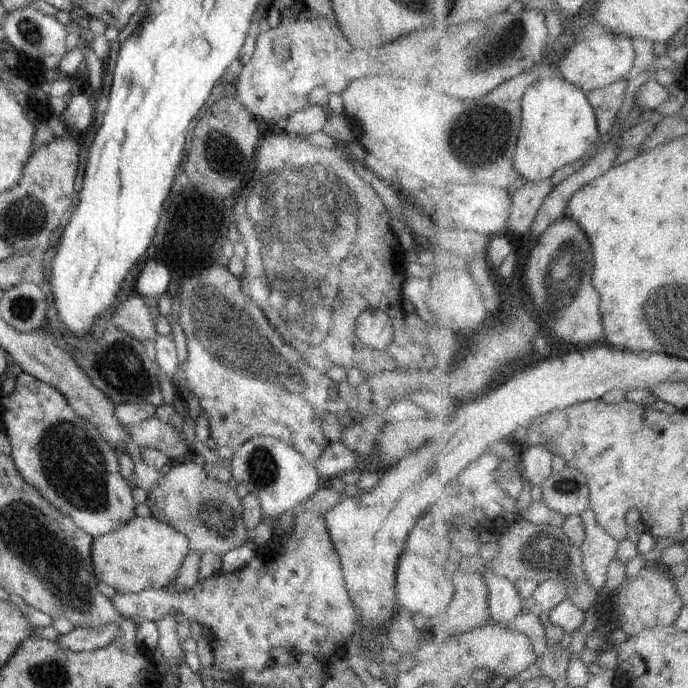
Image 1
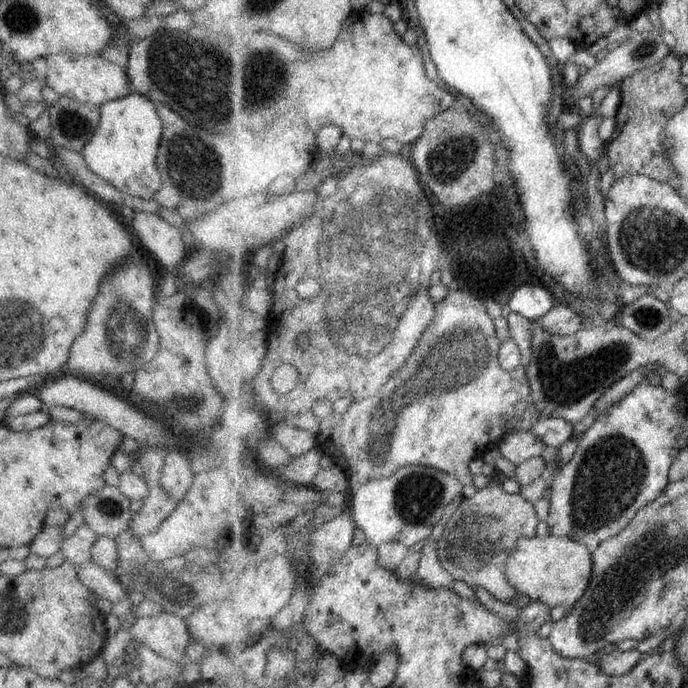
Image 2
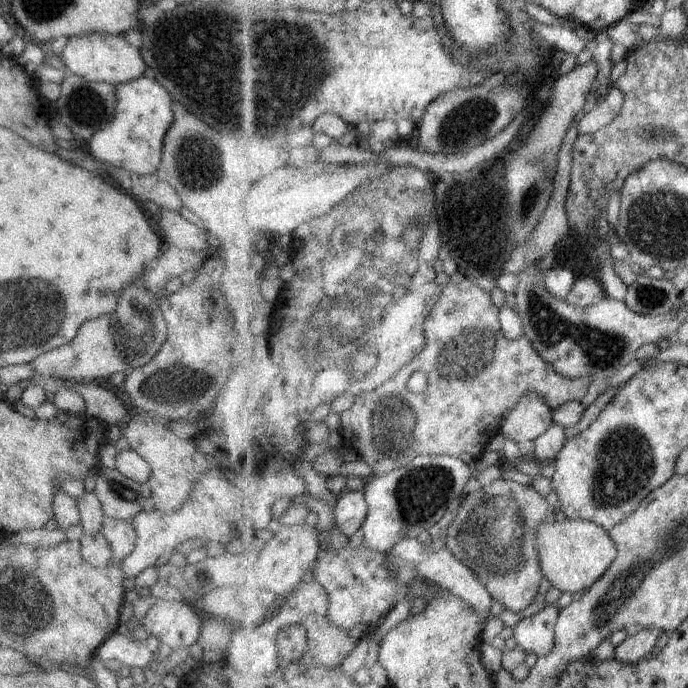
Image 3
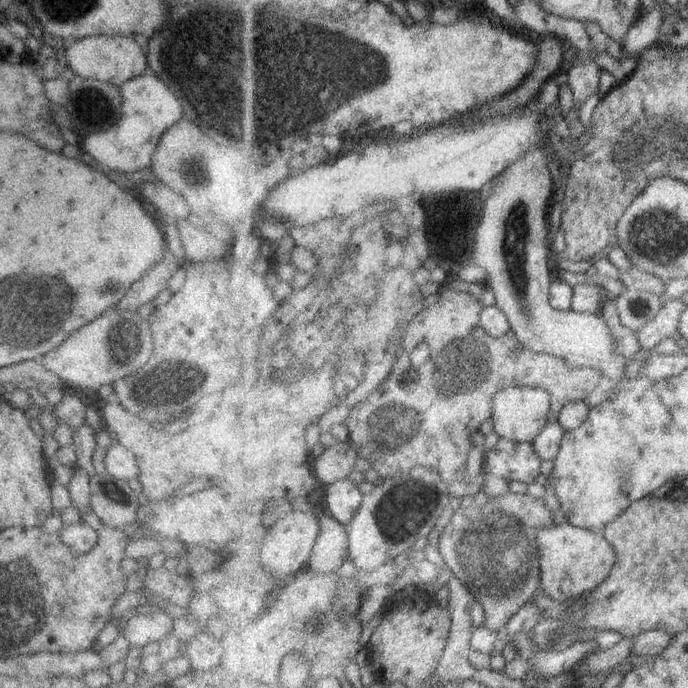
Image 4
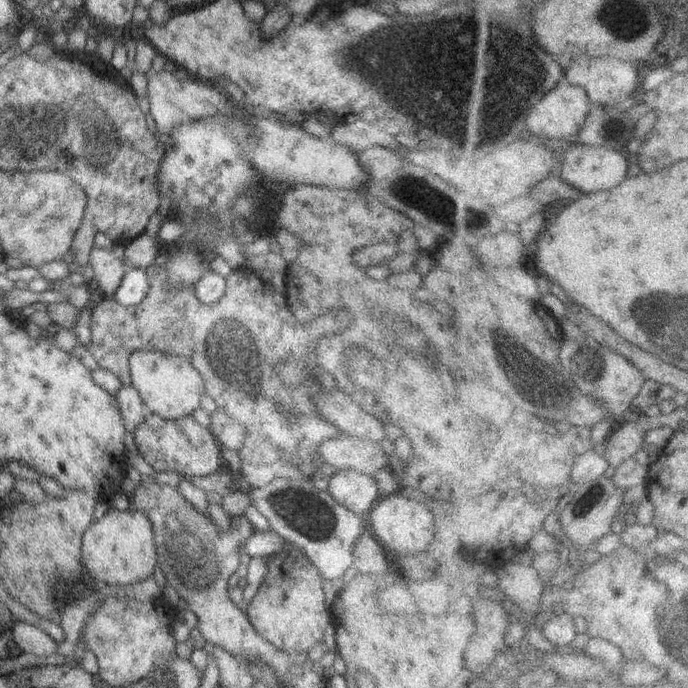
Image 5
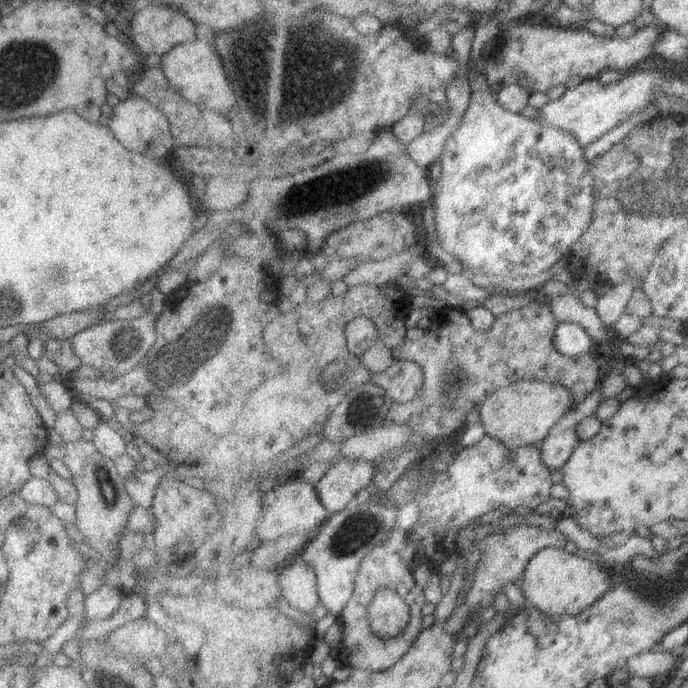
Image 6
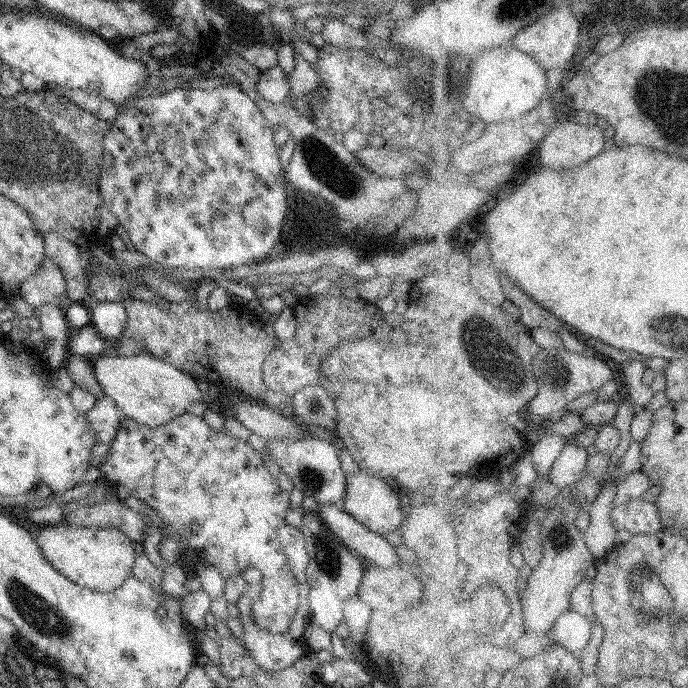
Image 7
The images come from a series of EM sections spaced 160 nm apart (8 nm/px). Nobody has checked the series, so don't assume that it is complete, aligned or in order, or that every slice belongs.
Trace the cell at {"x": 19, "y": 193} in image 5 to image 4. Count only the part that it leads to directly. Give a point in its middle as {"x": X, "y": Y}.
{"x": 669, "y": 231}

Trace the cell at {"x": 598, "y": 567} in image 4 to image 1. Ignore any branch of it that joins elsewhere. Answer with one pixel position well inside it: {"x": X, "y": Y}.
{"x": 144, "y": 554}

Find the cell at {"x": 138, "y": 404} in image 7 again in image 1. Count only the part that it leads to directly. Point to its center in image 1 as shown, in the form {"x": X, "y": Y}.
{"x": 149, "y": 434}

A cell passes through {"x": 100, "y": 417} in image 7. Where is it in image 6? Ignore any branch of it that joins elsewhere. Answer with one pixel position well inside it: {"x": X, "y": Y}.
{"x": 562, "y": 442}

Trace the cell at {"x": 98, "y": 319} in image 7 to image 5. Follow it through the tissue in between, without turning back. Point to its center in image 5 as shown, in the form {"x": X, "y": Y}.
{"x": 131, "y": 290}

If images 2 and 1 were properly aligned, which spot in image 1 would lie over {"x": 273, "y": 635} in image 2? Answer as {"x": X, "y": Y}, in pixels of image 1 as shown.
{"x": 402, "y": 618}

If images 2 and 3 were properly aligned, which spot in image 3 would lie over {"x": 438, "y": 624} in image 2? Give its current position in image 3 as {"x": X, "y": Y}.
{"x": 449, "y": 606}

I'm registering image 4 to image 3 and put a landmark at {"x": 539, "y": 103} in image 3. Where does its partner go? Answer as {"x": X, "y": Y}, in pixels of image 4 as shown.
{"x": 539, "y": 108}

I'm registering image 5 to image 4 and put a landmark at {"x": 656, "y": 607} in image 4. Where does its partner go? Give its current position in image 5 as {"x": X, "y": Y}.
{"x": 44, "y": 606}

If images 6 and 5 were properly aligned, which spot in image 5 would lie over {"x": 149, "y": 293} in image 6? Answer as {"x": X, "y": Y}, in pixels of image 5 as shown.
{"x": 564, "y": 319}

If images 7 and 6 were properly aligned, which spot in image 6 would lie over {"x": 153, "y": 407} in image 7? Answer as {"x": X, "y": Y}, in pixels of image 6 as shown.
{"x": 526, "y": 427}

